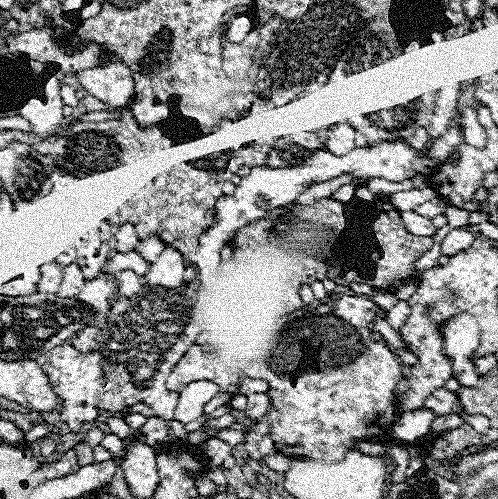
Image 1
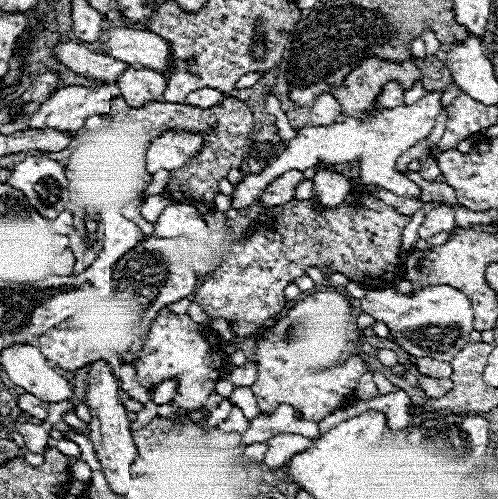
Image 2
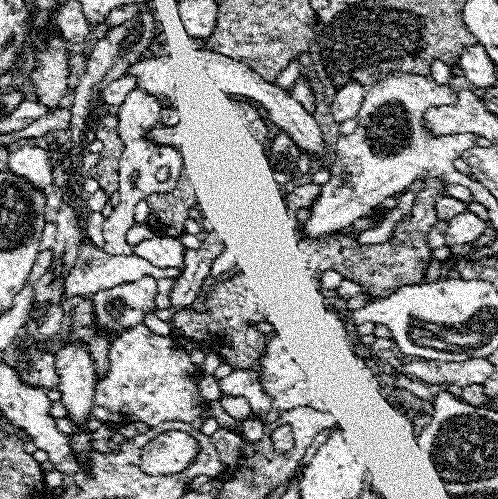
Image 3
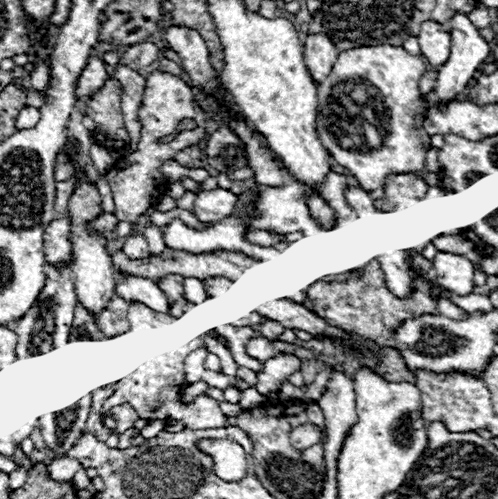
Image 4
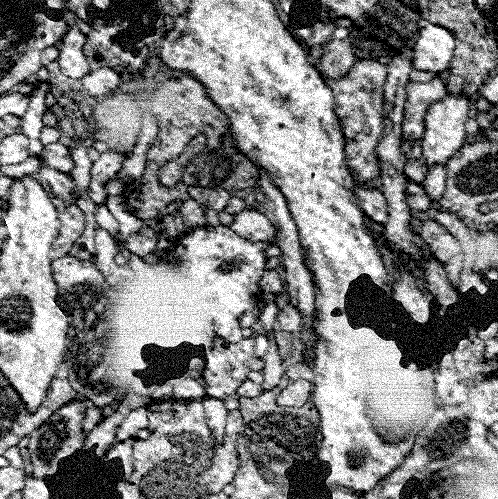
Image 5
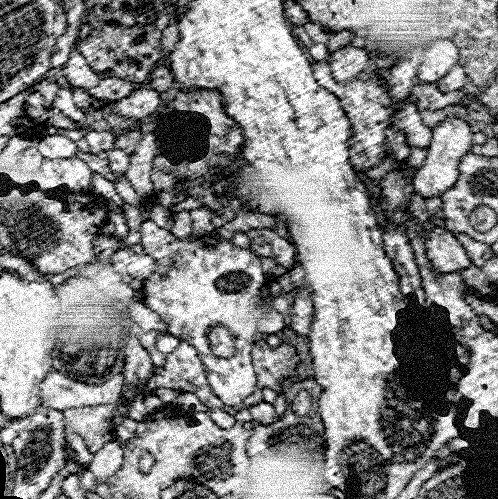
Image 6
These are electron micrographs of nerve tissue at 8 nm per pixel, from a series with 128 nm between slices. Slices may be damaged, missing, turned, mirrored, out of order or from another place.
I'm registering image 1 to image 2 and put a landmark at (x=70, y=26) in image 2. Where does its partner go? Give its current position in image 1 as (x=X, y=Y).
(x=53, y=9)

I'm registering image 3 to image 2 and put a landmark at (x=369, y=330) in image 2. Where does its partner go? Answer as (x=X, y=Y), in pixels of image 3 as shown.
(x=392, y=333)

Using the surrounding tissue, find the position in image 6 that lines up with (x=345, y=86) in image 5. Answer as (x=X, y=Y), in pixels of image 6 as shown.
(x=352, y=96)

